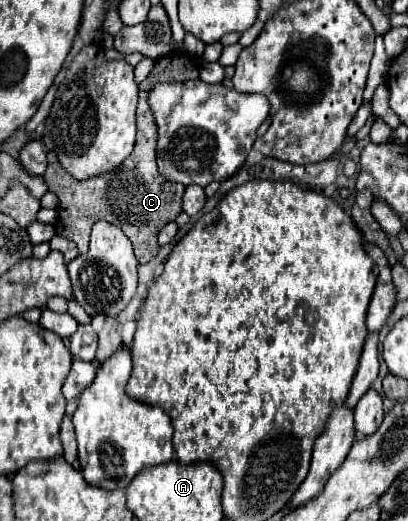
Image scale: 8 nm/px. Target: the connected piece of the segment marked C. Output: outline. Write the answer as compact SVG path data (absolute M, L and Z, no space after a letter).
M169 53L163 59L155 61L153 71L149 77L139 85L139 107L137 107L137 141L133 153L123 161L121 167L109 171L105 175L97 175L87 181L75 181L63 167L57 163L57 157L49 151L49 165L47 165L47 187L59 197L59 219L55 223L57 235L75 241L81 253L87 253L89 245L89 231L91 225L99 219L115 223L133 243L135 257L143 265L159 253L157 235L159 231L175 221L183 211L183 185L175 185L171 181L161 179L157 173L157 125L153 123L153 115L147 107L147 91L157 81L187 81L197 77L197 65L191 55L185 53Z

